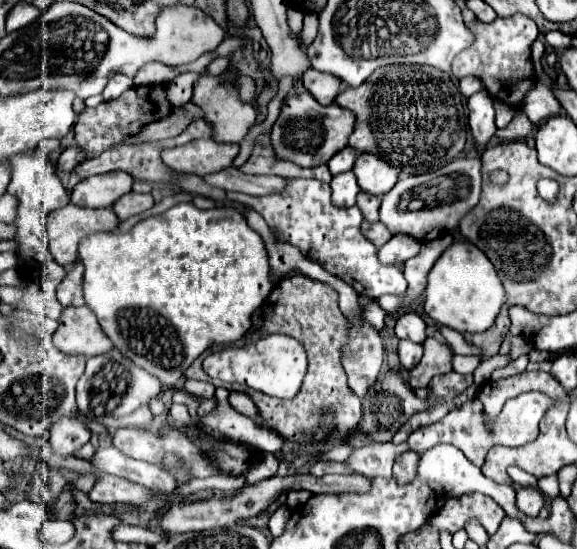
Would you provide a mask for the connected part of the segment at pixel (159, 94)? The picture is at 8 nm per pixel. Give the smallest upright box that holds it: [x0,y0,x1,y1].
[73,84,173,158]

